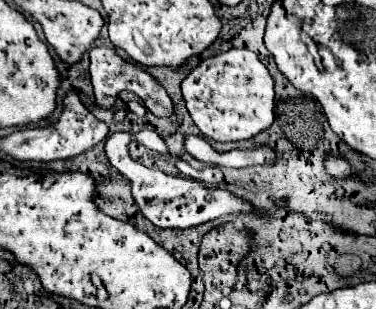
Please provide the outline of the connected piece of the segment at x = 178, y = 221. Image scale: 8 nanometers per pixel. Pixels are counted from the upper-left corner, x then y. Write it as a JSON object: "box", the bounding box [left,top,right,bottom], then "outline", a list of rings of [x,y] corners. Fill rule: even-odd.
{"box":[106,129,254,228],"outline":[[[144,129],[132,135],[129,132],[116,132],[108,136],[106,140],[106,154],[110,158],[110,164],[124,175],[124,178],[130,180],[132,188],[132,196],[140,208],[140,212],[156,226],[156,228],[194,228],[198,224],[204,224],[208,220],[216,220],[220,216],[226,214],[236,214],[236,212],[252,212],[254,208],[232,196],[228,190],[224,188],[208,188],[196,180],[188,180],[188,178],[180,178],[180,176],[170,176],[164,174],[160,170],[152,170],[146,168],[138,162],[134,162],[128,153],[128,144],[132,140],[144,141],[144,138],[154,138],[155,133]]]}

